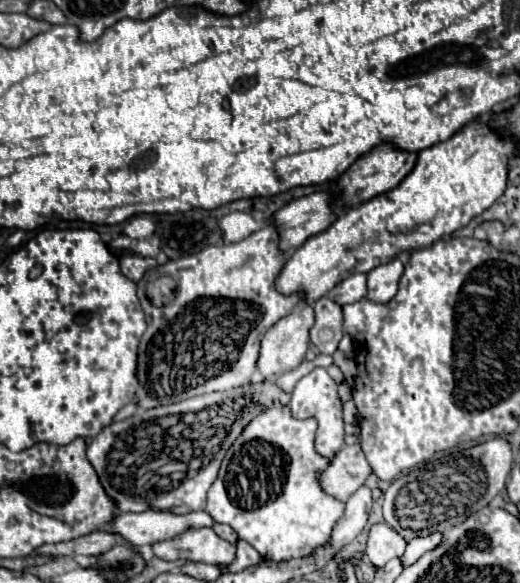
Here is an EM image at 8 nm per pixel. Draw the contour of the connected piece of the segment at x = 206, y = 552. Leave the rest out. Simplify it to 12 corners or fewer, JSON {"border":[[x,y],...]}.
{"border":[[188,529],[156,543],[166,561],[190,559],[226,567],[236,545],[212,529]]}

